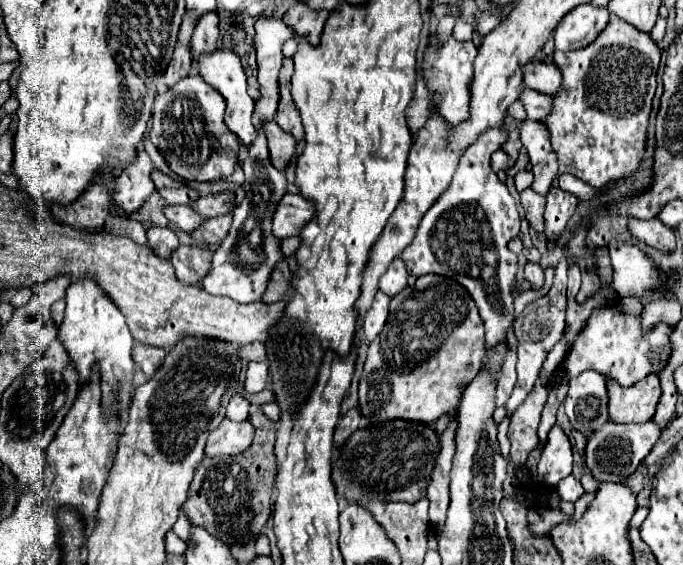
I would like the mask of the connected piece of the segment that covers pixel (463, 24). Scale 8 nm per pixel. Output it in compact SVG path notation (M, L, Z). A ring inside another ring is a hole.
M458 18L456 20L456 26L454 26L454 34L452 34L456 40L460 40L460 42L466 42L466 40L470 40L472 38L472 26L466 22L466 20L462 20L462 18Z

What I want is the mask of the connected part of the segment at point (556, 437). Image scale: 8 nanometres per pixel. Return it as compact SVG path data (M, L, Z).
M560 426L548 432L542 458L538 462L538 478L546 486L556 486L572 472L572 446Z

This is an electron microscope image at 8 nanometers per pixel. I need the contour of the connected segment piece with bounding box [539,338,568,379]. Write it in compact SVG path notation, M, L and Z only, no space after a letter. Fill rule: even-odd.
M562 338L554 348L552 348L552 352L548 354L548 358L546 358L542 368L540 370L539 376L541 378L550 377L557 366L564 360L564 354L566 354L566 348L568 348L568 340L566 338Z

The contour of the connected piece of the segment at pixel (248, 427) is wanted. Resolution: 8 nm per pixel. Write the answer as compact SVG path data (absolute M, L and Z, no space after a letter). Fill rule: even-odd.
M224 418L216 432L208 436L206 442L206 456L216 458L216 456L236 456L244 452L254 438L254 426L250 420L234 422Z

